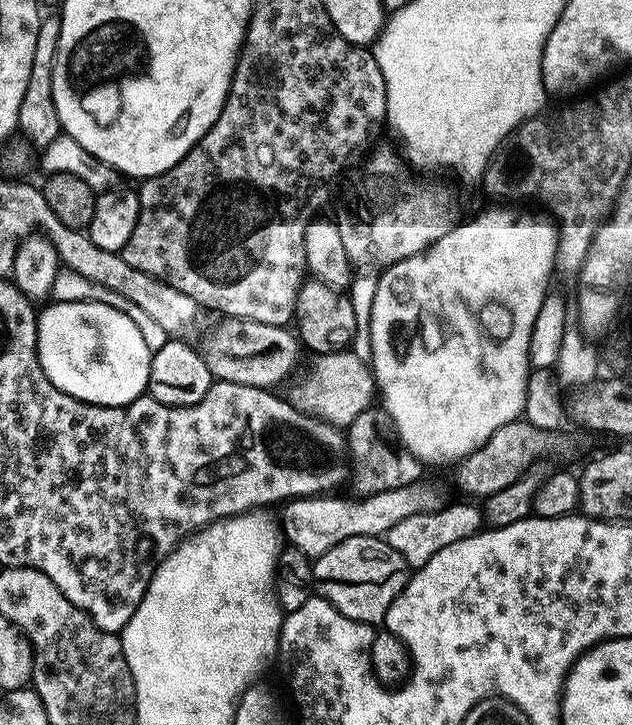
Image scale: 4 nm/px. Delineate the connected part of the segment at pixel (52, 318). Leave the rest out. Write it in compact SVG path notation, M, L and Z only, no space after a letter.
M62 300L52 302L36 321L36 353L40 355L40 365L58 390L70 394L87 404L100 404L103 408L126 408L139 396L145 395L150 378L150 362L153 349L148 348L143 327L130 322L126 314L93 300Z

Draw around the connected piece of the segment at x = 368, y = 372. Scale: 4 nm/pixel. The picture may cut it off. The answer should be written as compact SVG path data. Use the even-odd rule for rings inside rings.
M355 351L332 352L329 356L317 355L314 376L309 388L300 388L294 397L294 403L302 412L331 424L333 428L347 429L358 418L358 414L373 407L374 377L372 369L355 356Z

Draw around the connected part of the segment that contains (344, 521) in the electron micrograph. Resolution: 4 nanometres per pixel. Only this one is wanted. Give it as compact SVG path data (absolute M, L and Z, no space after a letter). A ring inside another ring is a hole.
M424 482L407 484L398 490L364 494L359 497L361 500L343 500L336 495L340 494L321 494L287 501L283 505L284 513L278 519L283 539L304 556L315 558L338 546L338 542L346 542L346 538L383 537L390 526L402 522L402 518L410 518L410 514L433 512L438 506L435 490L427 488Z

